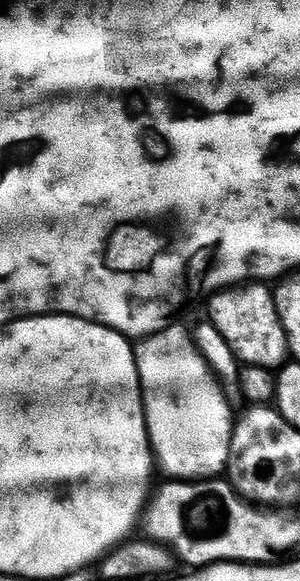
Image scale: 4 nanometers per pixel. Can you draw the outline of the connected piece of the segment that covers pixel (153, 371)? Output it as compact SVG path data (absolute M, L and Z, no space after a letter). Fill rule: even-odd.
M177 323L167 329L143 338L135 346L136 366L140 376L140 390L144 393L144 414L148 424L148 436L152 442L155 460L172 479L182 481L202 481L216 479L225 472L228 459L232 455L232 430L234 414L227 405L226 395L216 374L212 372L206 359L200 353L191 332Z

